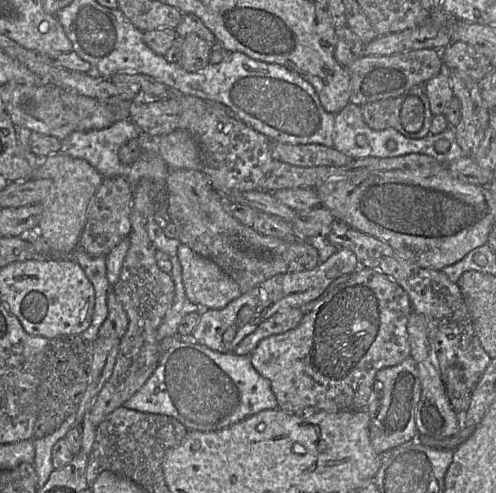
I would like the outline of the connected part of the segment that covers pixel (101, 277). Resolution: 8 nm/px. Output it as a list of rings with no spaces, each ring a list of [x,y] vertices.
[[[77,248],[71,254],[85,272],[95,291],[95,305],[90,326],[81,334],[88,341],[93,342],[98,337],[98,332],[108,315],[107,296],[111,284],[107,278],[106,257],[96,256]]]

